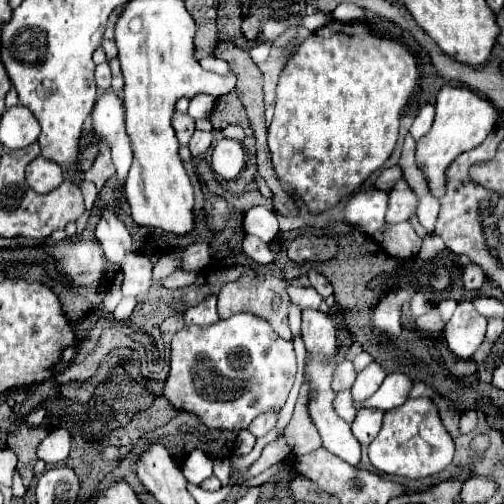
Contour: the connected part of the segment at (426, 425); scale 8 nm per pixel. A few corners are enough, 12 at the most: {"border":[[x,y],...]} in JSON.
{"border":[[429,398],[387,410],[369,444],[383,474],[443,472],[453,440]]}

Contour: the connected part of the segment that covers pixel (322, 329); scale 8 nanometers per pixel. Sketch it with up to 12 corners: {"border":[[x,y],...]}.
{"border":[[313,308],[303,310],[303,342],[315,358],[335,354],[333,320]]}

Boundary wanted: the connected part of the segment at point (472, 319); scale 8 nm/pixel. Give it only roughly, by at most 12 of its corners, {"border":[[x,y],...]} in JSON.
{"border":[[459,302],[445,326],[449,350],[469,360],[483,342],[487,320]]}

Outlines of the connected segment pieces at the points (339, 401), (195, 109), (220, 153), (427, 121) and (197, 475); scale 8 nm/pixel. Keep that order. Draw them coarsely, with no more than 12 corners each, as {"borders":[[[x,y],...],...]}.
{"borders":[[[349,390],[335,394],[335,412],[345,420],[353,422],[355,406]],[[197,94],[189,100],[189,114],[209,118],[215,98]],[[219,140],[211,168],[223,180],[235,180],[245,168],[241,142]],[[425,104],[419,110],[411,134],[415,140],[425,136],[433,124],[435,106]],[[193,450],[183,462],[183,474],[199,486],[213,476],[213,460]]]}

